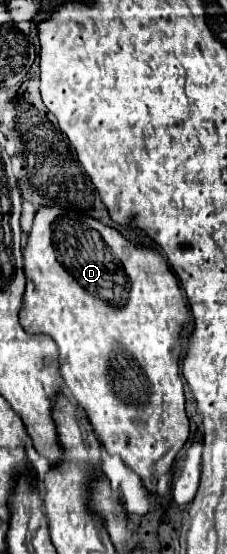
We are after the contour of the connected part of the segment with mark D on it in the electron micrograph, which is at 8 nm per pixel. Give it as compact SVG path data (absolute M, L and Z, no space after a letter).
M61 206L39 208L39 212L35 214L33 230L29 234L27 248L25 248L23 256L25 256L27 288L25 288L25 306L23 306L21 314L19 314L21 326L29 334L35 334L35 332L37 334L47 334L49 338L53 338L57 342L61 376L63 376L75 404L81 410L85 410L85 414L87 414L87 418L89 418L89 422L93 426L93 432L103 442L103 446L107 448L109 454L121 456L125 466L129 466L141 478L143 486L151 494L157 494L159 476L163 476L163 474L167 474L171 470L175 456L179 454L179 450L189 440L189 418L185 414L185 392L183 392L183 382L179 378L179 364L181 364L181 358L183 358L183 336L187 334L187 330L191 326L191 314L189 314L187 300L185 300L185 296L183 296L183 292L179 288L177 278L173 276L167 262L163 260L163 256L157 250L135 246L119 230L115 230L111 226L105 226L99 220L85 218L85 216L81 216L81 214L73 212L73 210L65 210Z

